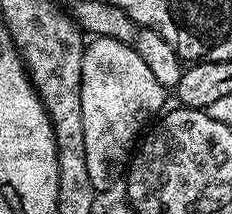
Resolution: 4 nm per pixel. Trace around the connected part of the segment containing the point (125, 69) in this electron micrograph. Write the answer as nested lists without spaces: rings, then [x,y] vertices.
[[[101,38],[87,43],[80,91],[82,128],[86,131],[86,169],[90,171],[90,184],[94,184],[97,192],[104,192],[119,178],[121,181],[138,139],[165,109],[166,88],[154,80],[150,68],[146,68],[146,63],[138,56],[135,45]]]

